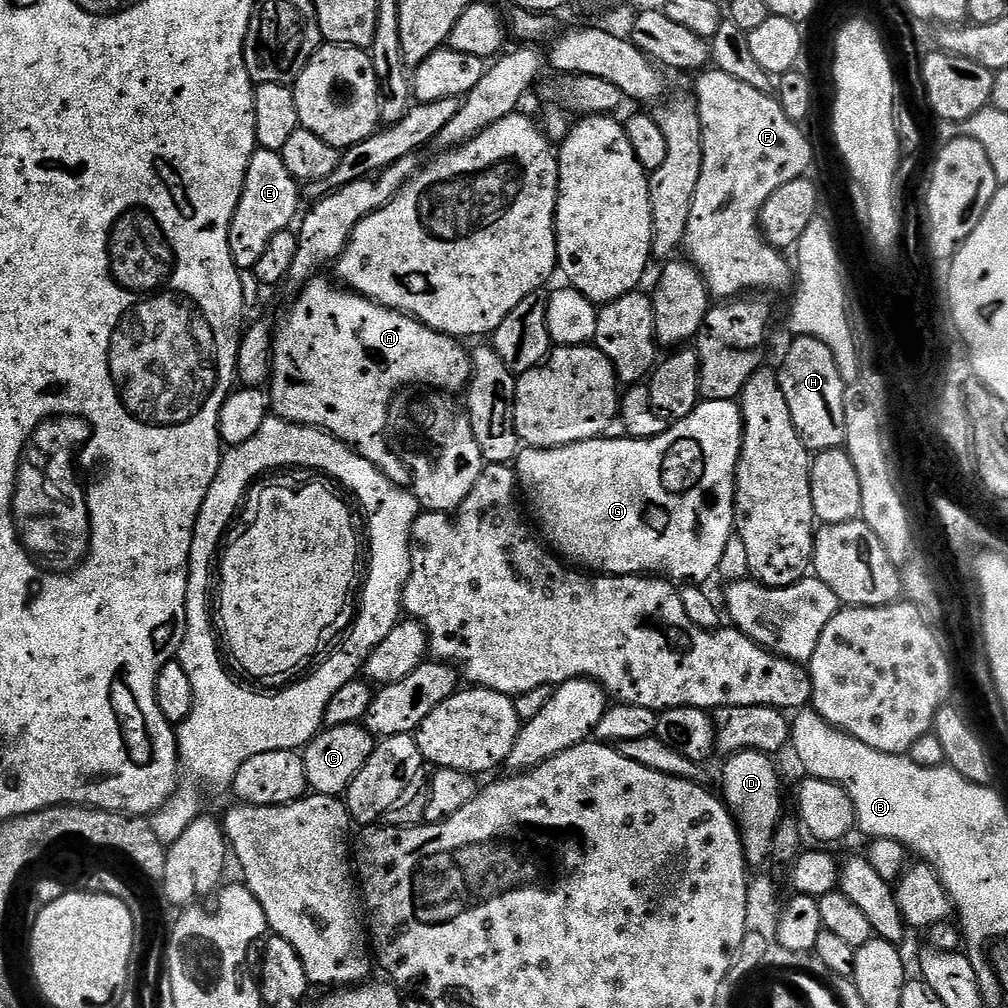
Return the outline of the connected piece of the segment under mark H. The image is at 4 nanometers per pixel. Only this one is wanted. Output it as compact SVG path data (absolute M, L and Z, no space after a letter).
M797 336L791 342L778 367L782 394L786 394L786 406L790 406L790 418L809 453L844 448L848 438L846 411L843 410L846 385L842 374L838 374L834 354L830 354L830 346L818 342L818 338Z

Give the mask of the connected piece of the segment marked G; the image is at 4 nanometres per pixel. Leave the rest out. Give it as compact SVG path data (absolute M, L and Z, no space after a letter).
M701 399L690 415L675 421L671 426L665 427L663 434L652 440L597 438L577 444L567 444L561 448L525 447L514 461L516 483L522 496L524 492L525 498L528 499L529 506L536 508L536 520L540 523L541 530L544 531L545 537L543 536L543 539L565 561L573 560L574 563L581 564L581 566L576 566L584 570L591 570L596 574L610 576L655 574L657 577L667 578L672 582L683 582L688 586L704 586L707 585L708 579L713 579L717 575L719 563L722 562L723 555L726 554L726 544L734 537L736 527L736 467L740 461L740 447L743 437L744 419L736 400Z

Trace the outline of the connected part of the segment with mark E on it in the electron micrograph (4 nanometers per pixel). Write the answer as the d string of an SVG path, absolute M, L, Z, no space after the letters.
M260 148L254 153L248 163L240 201L230 222L230 254L237 268L251 270L258 258L262 258L270 238L293 227L301 211L300 192L302 196L301 185L290 174L290 170L286 170L286 162L282 162L279 152Z

